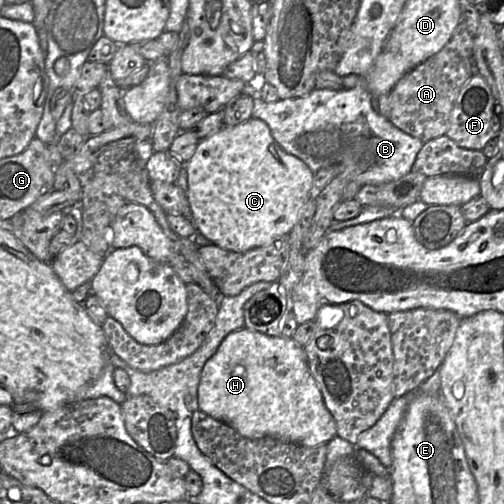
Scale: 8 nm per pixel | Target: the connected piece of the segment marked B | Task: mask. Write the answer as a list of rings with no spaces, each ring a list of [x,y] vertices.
[[[358,84],[354,88],[348,90],[315,88],[311,93],[304,97],[279,99],[275,102],[265,102],[260,97],[256,96],[254,97],[252,117],[259,118],[265,121],[268,124],[271,130],[271,134],[275,141],[278,143],[278,145],[287,153],[294,155],[300,160],[302,160],[312,170],[312,172],[316,173],[322,168],[330,168],[335,170],[336,175],[347,175],[350,178],[350,180],[355,180],[361,186],[378,185],[396,181],[404,175],[408,174],[410,171],[412,171],[412,167],[416,160],[417,154],[422,148],[424,142],[397,128],[388,118],[376,112],[372,106],[372,96],[373,94],[369,91],[368,87],[365,84]]]

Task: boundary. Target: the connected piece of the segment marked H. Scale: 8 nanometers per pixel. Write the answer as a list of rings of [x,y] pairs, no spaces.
[[[242,328],[228,334],[205,363],[198,386],[199,410],[225,422],[249,439],[274,437],[302,446],[326,445],[337,436],[335,419],[324,403],[321,390],[308,365],[304,347],[294,339]]]

